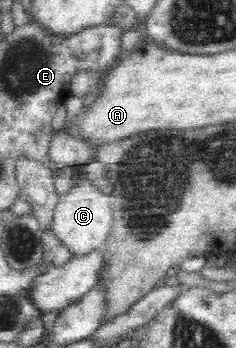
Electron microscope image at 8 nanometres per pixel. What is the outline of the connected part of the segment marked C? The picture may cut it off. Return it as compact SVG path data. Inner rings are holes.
M84 170L83 178L72 184L69 191L61 195L52 216L53 233L67 246L71 255L87 254L89 251L103 248L106 238L114 225L112 198L102 190L96 182L87 177Z

